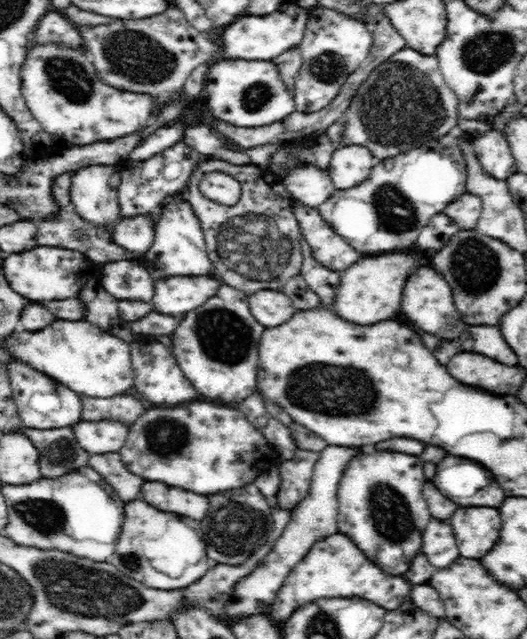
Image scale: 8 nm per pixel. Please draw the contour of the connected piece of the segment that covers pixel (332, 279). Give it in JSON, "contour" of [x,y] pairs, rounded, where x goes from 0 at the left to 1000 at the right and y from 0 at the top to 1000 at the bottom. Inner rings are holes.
{"contour":[[[575,369],[569,383],[573,385],[575,402],[569,429],[579,435],[586,451],[611,468],[613,474],[628,476],[632,465],[636,465],[636,452],[639,452],[639,446],[643,446],[647,426],[632,426],[602,410],[602,407],[590,401],[590,390],[586,390],[586,382],[579,379]]]}

